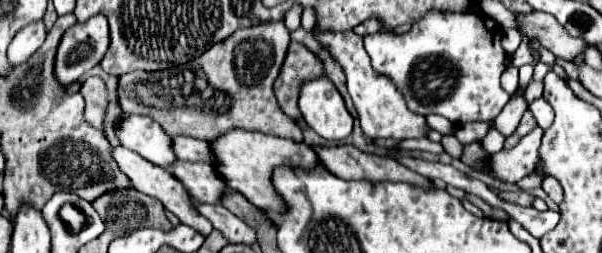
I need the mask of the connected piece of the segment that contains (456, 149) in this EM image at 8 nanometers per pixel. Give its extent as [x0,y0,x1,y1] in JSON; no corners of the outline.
[441,134,463,158]

